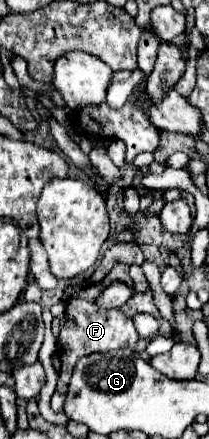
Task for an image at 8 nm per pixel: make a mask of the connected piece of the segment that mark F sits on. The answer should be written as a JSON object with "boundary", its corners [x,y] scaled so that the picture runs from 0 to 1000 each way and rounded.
{"boundary":[[[550,601],[541,615],[474,642],[474,647],[445,647],[445,651],[416,651],[397,656],[388,665],[349,670],[330,692],[321,692],[321,706],[311,706],[311,743],[273,770],[273,788],[292,788],[292,843],[282,843],[282,870],[273,870],[273,884],[263,884],[263,897],[244,907],[244,929],[263,938],[292,938],[301,934],[301,916],[311,916],[311,884],[330,875],[330,856],[359,838],[359,825],[388,815],[388,811],[416,811],[416,806],[445,806],[445,802],[522,802],[522,797],[550,797],[550,793],[617,793],[636,802],[684,802],[713,784],[703,770],[675,770],[675,765],[646,765],[646,743],[636,743],[636,720],[646,720],[646,692],[670,692],[670,713],[718,713],[761,724],[761,706],[732,697],[732,665],[722,656],[694,661],[694,665],[646,665],[598,697],[579,702],[531,702],[531,706],[474,706],[455,697],[455,679],[474,674],[474,665],[531,647],[541,638],[589,638],[608,642],[617,656],[646,656],[646,642],[627,638],[617,629],[617,606],[608,601]]]}

